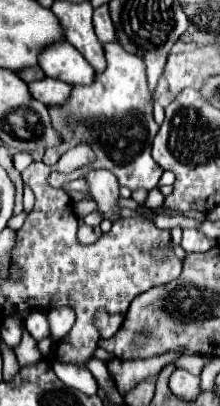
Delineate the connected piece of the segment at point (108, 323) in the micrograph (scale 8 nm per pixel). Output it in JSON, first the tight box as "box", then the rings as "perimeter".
{"box":[94,309,122,339],"perimeter":[[[104,309],[96,311],[94,317],[96,317],[96,327],[100,329],[102,339],[114,337],[116,331],[120,329],[120,325],[122,325],[122,315],[108,315]]]}

